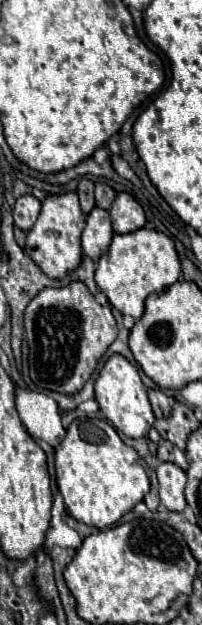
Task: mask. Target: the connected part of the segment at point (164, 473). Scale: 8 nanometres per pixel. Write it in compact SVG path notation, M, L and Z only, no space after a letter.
M161 462L157 466L157 478L159 478L159 496L161 504L167 510L183 512L185 508L185 470L179 468L173 462Z

